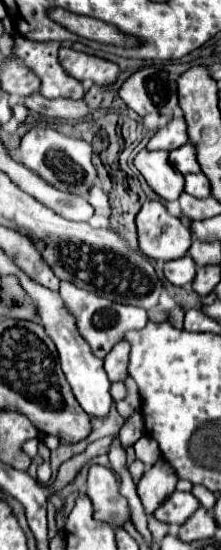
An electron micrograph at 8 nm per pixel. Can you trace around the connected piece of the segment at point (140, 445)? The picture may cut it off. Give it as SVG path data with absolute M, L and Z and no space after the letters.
M141 436L141 438L135 442L133 448L135 448L137 458L145 464L145 468L151 468L151 466L161 458L159 446L157 446L157 442L155 442L151 436Z

